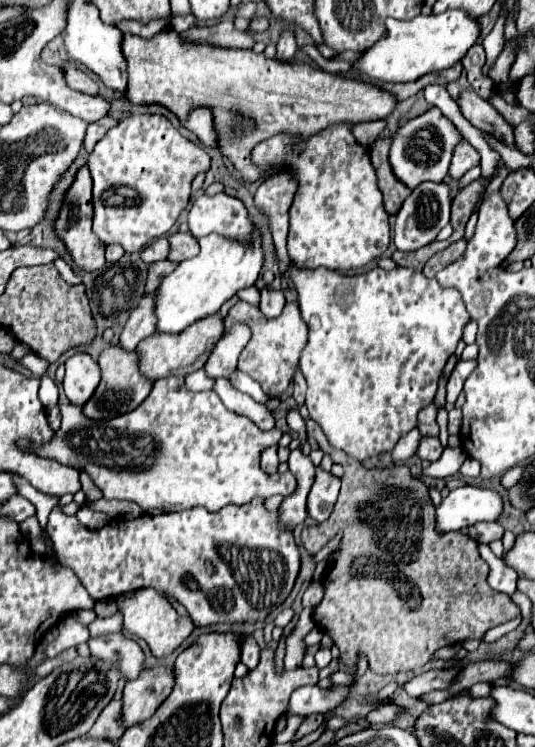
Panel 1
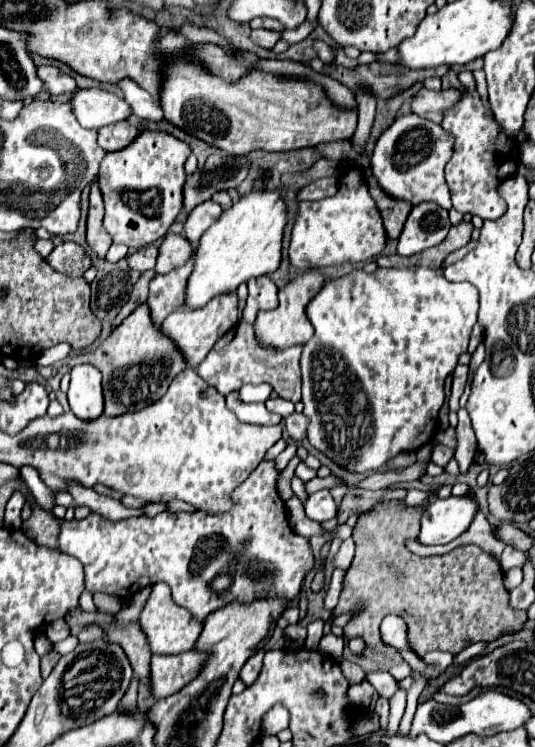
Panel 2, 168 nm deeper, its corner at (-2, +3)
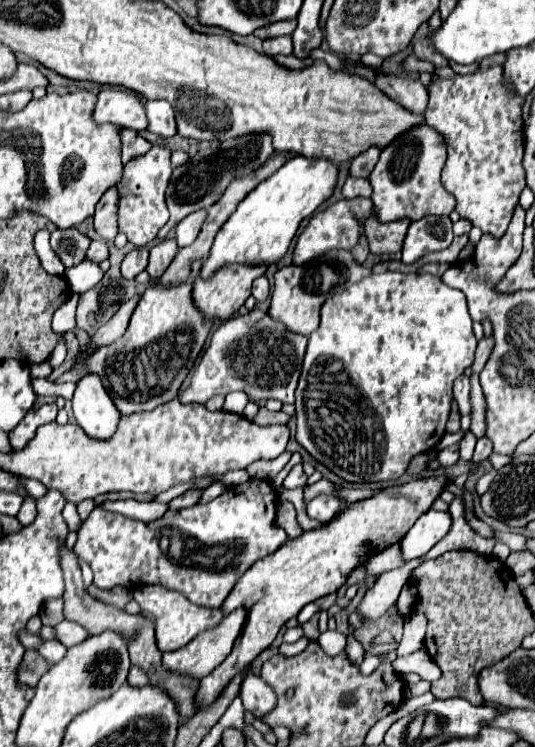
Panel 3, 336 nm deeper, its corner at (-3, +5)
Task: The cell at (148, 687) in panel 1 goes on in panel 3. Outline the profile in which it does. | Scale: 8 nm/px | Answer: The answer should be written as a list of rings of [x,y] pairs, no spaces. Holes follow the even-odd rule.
[[[235,609],[233,613],[229,613],[215,629],[211,631],[203,631],[201,635],[197,635],[191,643],[187,643],[183,649],[171,651],[171,653],[163,653],[163,667],[171,673],[181,673],[193,679],[203,679],[205,675],[209,675],[219,663],[225,661],[225,657],[229,655],[233,641],[237,639],[237,635],[243,629],[243,621],[245,621],[245,609]]]

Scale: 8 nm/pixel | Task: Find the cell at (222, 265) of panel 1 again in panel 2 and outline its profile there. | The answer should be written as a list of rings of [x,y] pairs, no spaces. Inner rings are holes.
[[[258,187],[240,197],[204,233],[196,251],[196,265],[188,279],[186,305],[202,307],[212,297],[230,293],[250,277],[260,277],[278,269],[282,261],[282,235],[288,223],[288,207],[278,189]]]

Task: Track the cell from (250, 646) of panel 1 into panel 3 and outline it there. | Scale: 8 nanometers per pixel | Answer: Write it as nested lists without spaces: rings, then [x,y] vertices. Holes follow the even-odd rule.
[[[251,667],[243,673],[239,695],[243,699],[245,709],[251,711],[257,719],[261,719],[261,715],[275,707],[275,691],[259,675],[255,675]]]

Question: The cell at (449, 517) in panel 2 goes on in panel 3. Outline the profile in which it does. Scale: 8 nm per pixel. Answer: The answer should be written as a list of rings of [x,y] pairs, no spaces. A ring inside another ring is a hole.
[[[429,509],[421,515],[415,525],[407,531],[401,541],[401,551],[405,561],[425,555],[435,543],[439,543],[451,529],[451,513]]]

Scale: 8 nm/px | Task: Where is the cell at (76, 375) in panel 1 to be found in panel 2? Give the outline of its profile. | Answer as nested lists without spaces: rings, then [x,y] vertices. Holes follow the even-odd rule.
[[[76,365],[68,389],[68,403],[72,413],[82,421],[94,421],[104,411],[104,397],[100,385],[100,371],[92,365]]]

